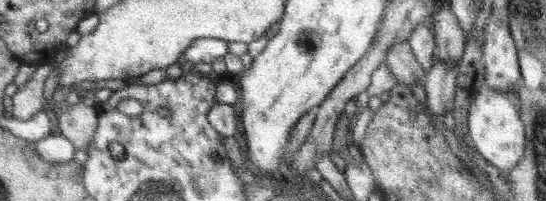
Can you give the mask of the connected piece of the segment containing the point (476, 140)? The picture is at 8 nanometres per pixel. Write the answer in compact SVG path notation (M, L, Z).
M482 85L467 116L468 136L472 138L476 150L495 167L510 171L521 160L525 151L525 128L518 108L512 99L488 85Z

